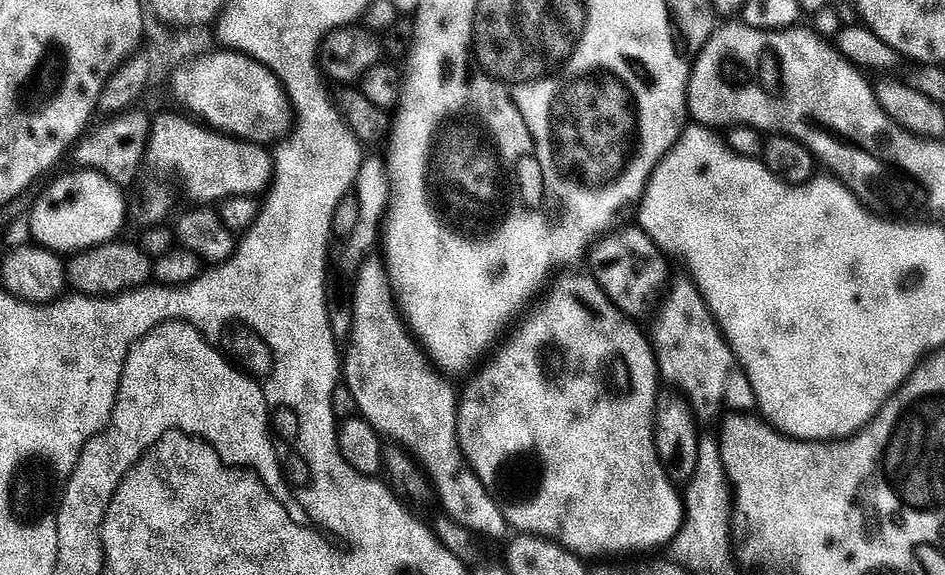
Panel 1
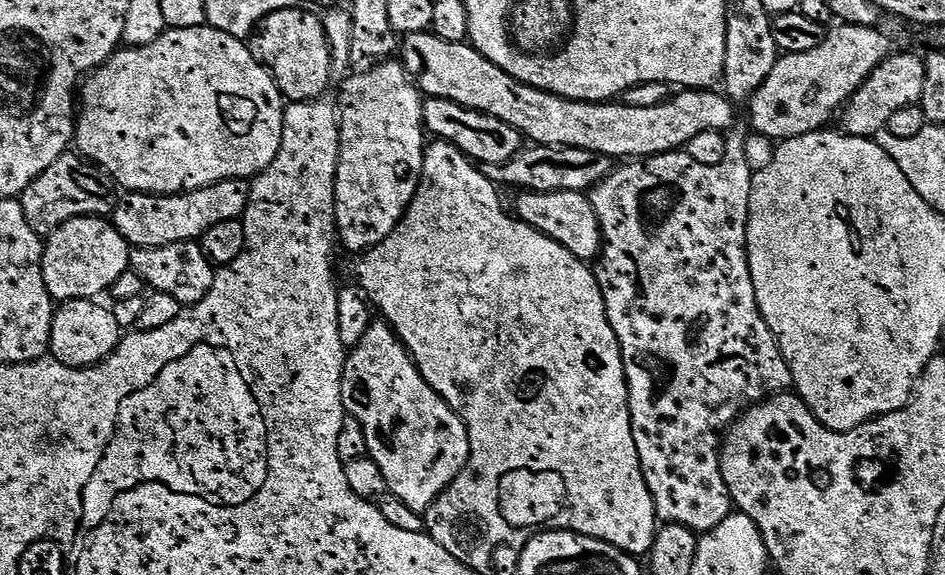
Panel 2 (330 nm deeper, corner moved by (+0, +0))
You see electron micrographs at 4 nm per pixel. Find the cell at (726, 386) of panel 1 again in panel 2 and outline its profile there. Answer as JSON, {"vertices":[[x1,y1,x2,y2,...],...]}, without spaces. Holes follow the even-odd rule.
{"vertices":[[736,126,727,133,726,158,718,166,700,168,698,172,700,176,676,176,677,153,661,152,658,156,649,156,639,162,625,163,628,164,625,168,617,167,590,192,594,214,600,223,600,233,604,236,604,247,594,271,596,281,600,283,602,298,606,302,606,314,610,318,610,326,622,350,624,373,628,379,628,405,634,430,634,446,638,446,642,474,654,498,657,517,664,522,682,524,697,534,708,533,720,520,734,512,732,496,728,492,720,469,719,451,722,447,722,433,740,419,742,410,759,404,769,396,787,393,793,387,790,366,780,352,779,339,770,330,770,326,766,326,766,318,762,318,760,313,754,290,754,278,750,274,748,265,748,199,752,193,754,174,746,162,744,147,750,132,747,127,744,128]]}

